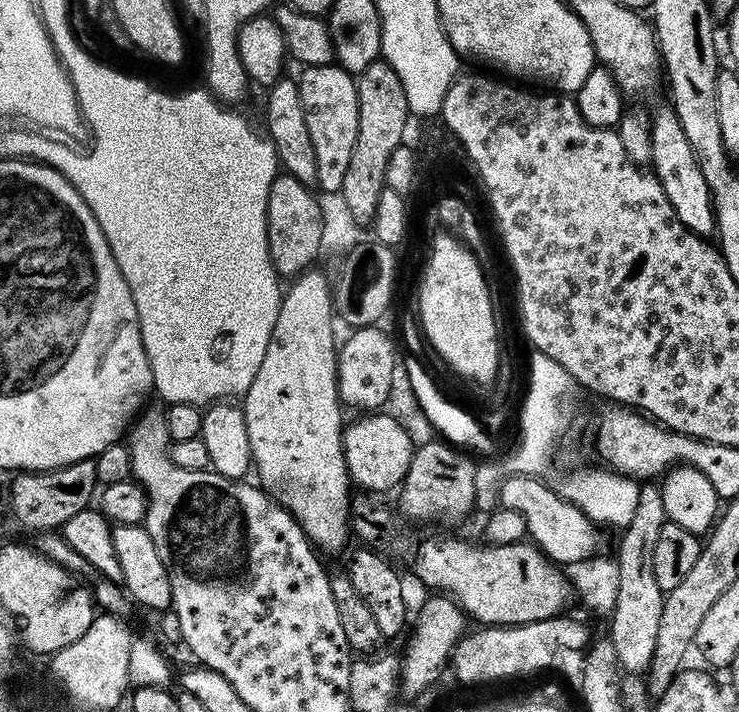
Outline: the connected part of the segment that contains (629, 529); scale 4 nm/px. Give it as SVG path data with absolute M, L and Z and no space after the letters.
M641 483L634 518L630 518L628 525L619 533L620 545L614 555L618 568L618 592L616 605L610 615L610 639L619 667L625 673L644 674L652 667L654 642L658 642L658 622L662 619L662 606L666 595L658 582L654 582L652 547L654 542L658 542L658 534L662 534L662 526L667 523L669 519L666 506L662 506L659 483Z

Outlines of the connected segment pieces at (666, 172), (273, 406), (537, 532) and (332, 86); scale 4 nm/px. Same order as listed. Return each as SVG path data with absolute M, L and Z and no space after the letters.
M671 107L660 108L656 117L651 117L650 146L651 171L660 179L662 190L666 190L666 198L670 198L670 206L674 206L674 214L682 222L682 226L689 228L695 236L711 237L716 231L716 211L712 209L712 195L706 186L706 178L702 178L698 158L694 158L694 150L690 150L690 142L686 142L682 122L678 122Z
M313 266L307 272L299 273L281 295L278 322L274 322L270 346L266 346L262 366L258 366L254 382L250 382L250 390L242 397L242 407L246 434L250 434L254 476L256 472L259 487L299 522L313 545L324 553L340 552L348 544L354 488L348 478L344 457L346 419L340 413L342 403L336 384L338 339L337 321L334 319L334 288L330 276L328 280L327 274L318 269Z
M508 474L500 484L499 507L508 508L526 518L528 536L553 564L565 566L572 562L595 557L601 550L601 529L592 523L592 519L578 506L564 499L559 491L547 488L543 479L534 476Z
M335 62L304 68L301 73L296 85L302 111L306 113L306 130L310 130L310 142L314 142L314 154L318 156L316 184L321 193L336 194L346 179L346 166L350 166L350 154L354 154L354 138L358 138L356 76Z

